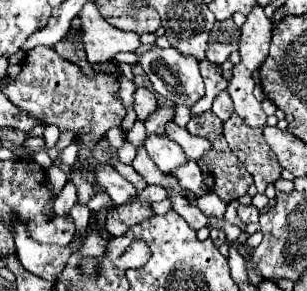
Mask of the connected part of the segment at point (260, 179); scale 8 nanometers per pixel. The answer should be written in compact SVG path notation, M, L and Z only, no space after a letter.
M235 112L223 124L223 136L229 148L237 154L243 166L255 180L257 192L263 194L265 188L281 178L281 164L277 162L273 150L263 140L261 128L247 126Z

